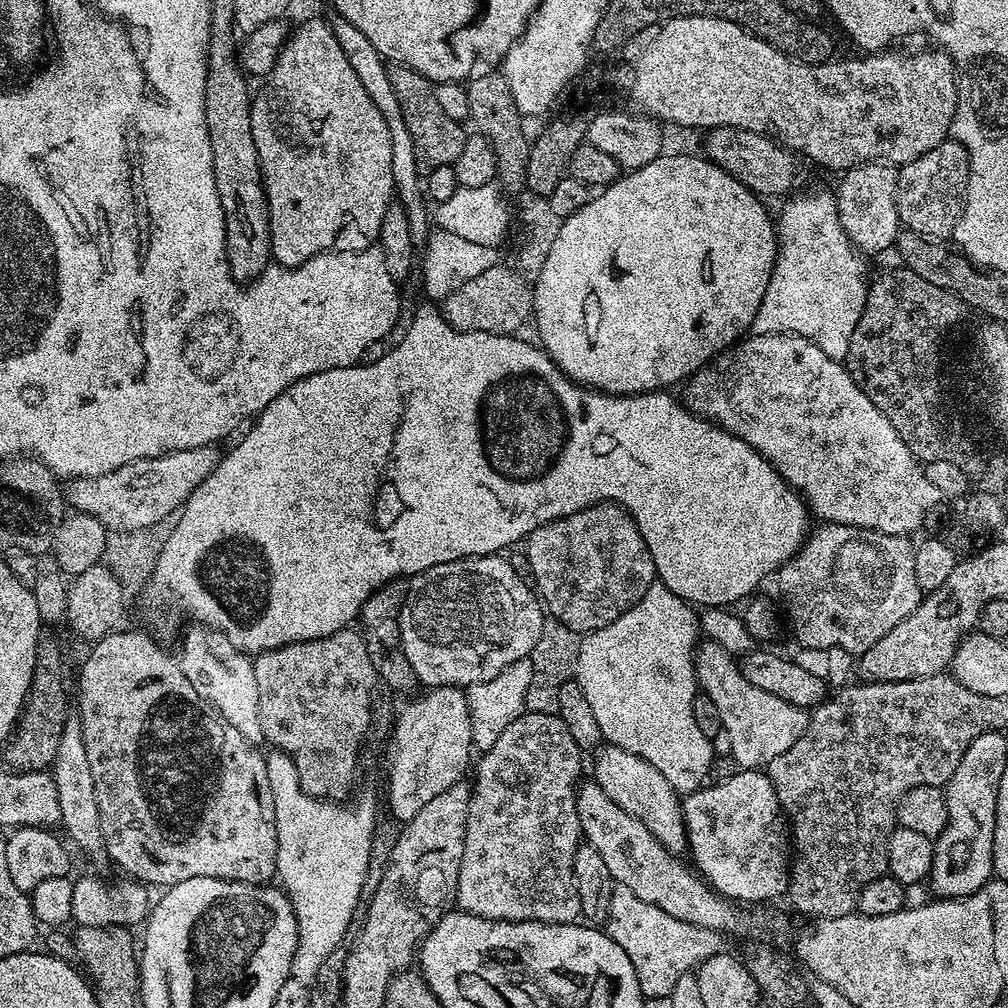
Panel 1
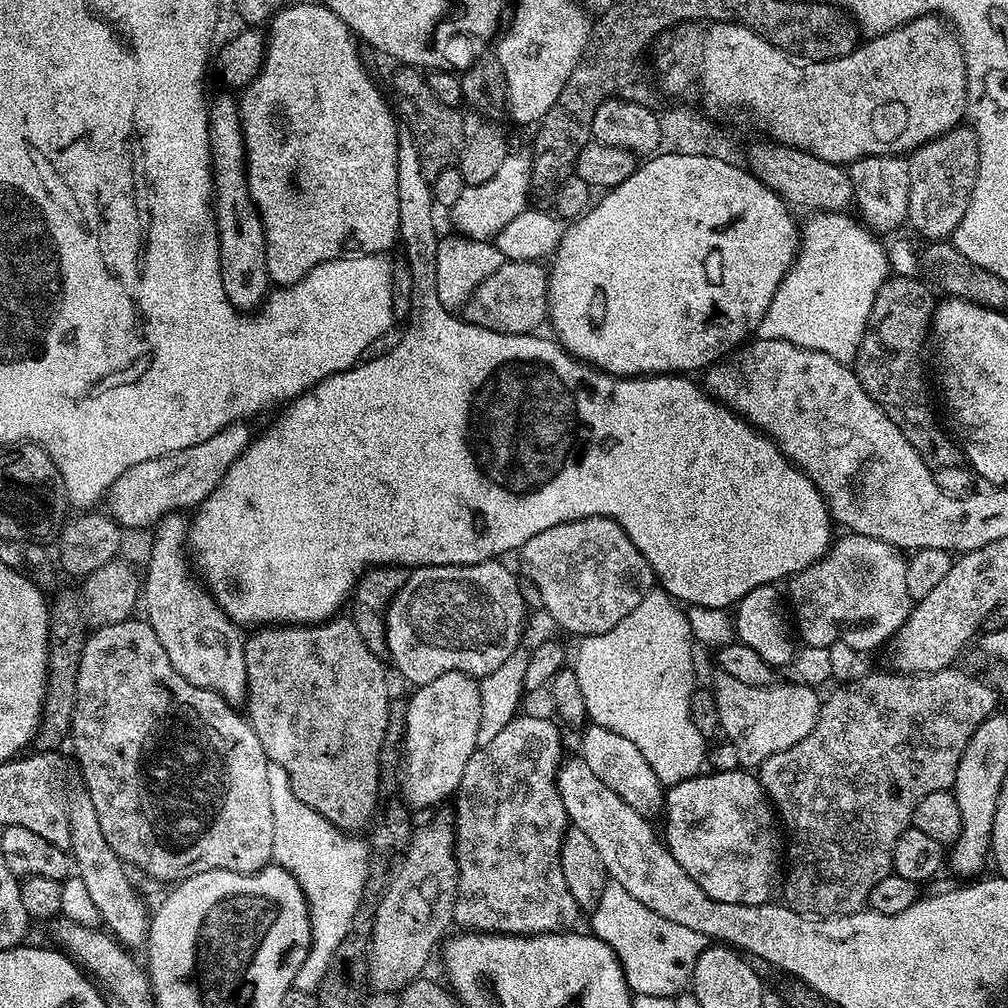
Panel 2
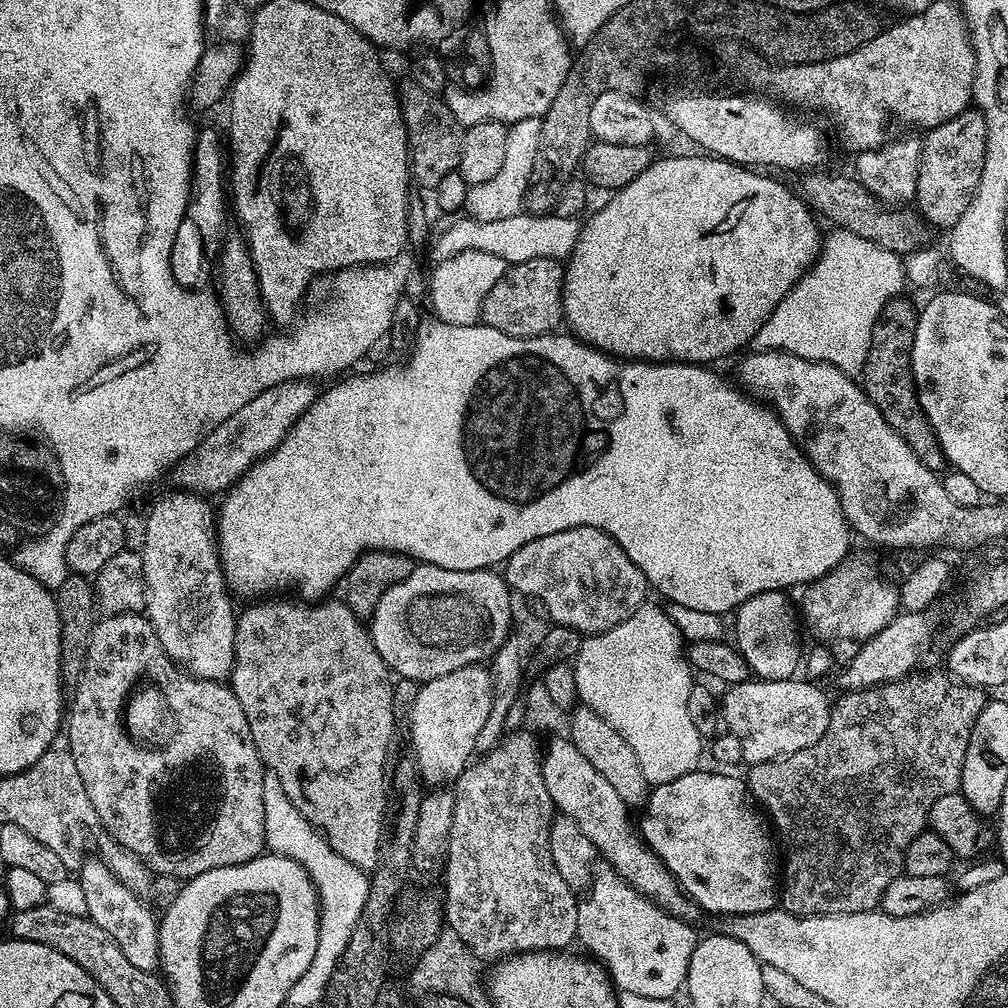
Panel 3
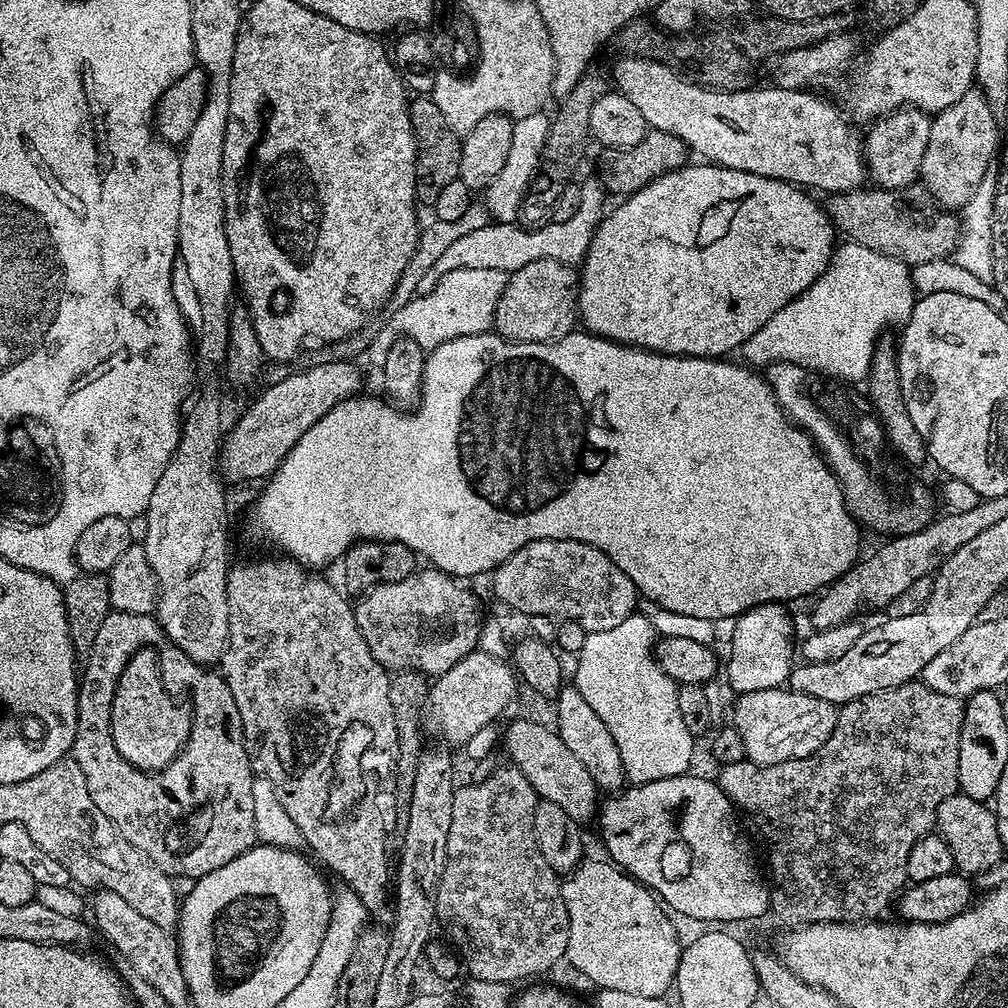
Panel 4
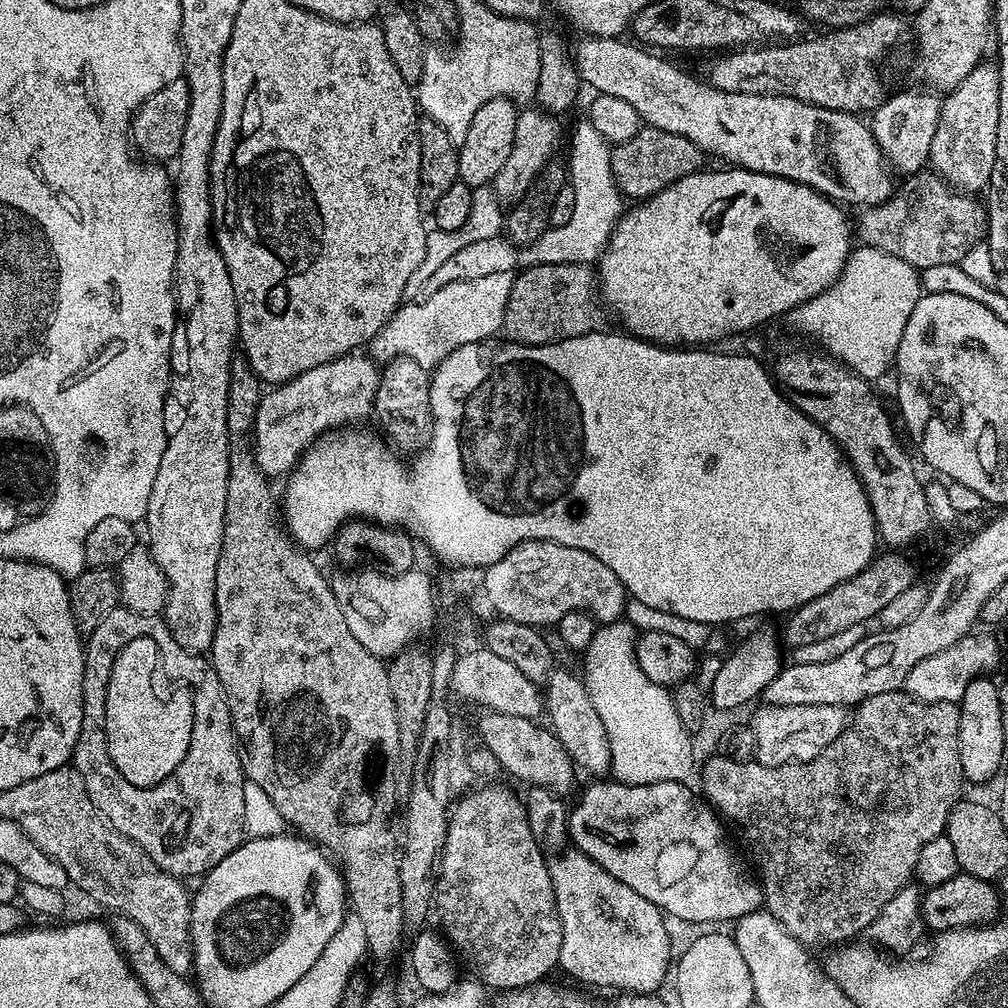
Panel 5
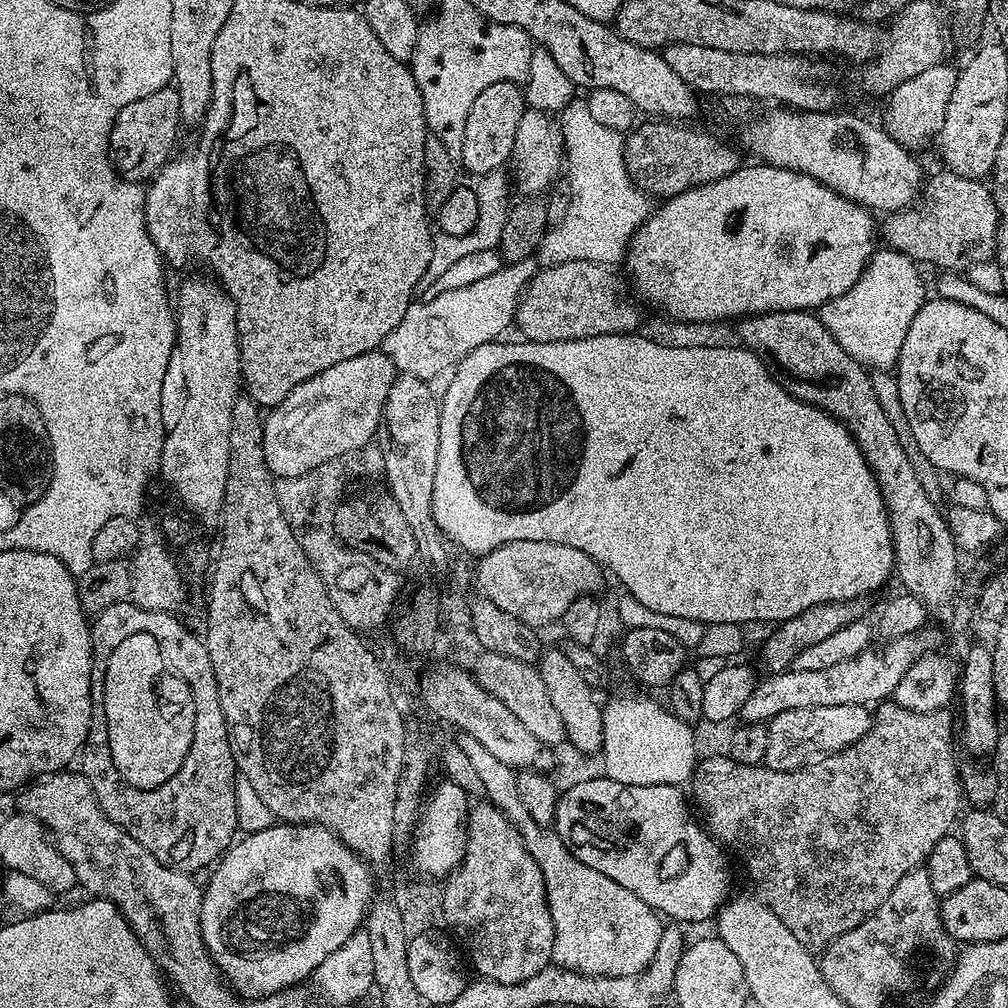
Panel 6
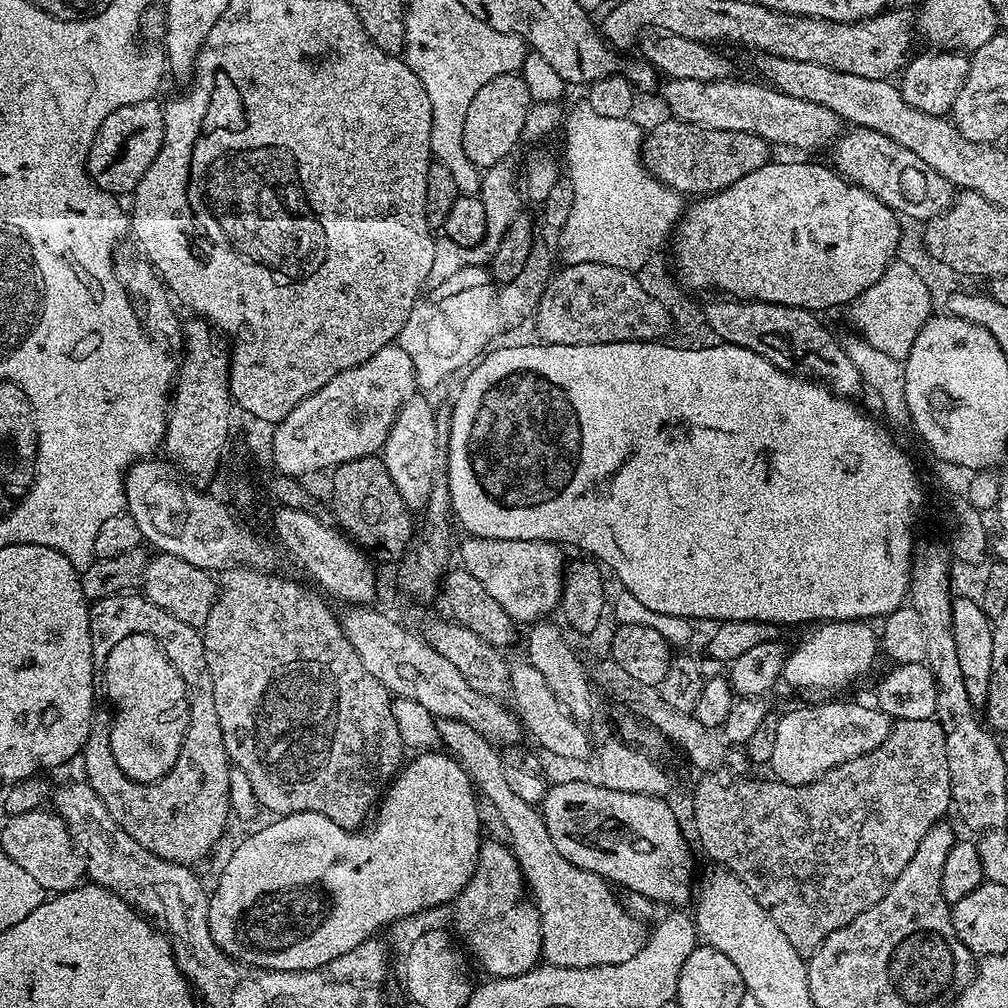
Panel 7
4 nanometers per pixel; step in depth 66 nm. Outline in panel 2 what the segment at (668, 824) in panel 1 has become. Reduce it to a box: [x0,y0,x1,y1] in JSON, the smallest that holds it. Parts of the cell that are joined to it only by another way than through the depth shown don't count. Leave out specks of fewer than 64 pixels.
[579,723,666,818]

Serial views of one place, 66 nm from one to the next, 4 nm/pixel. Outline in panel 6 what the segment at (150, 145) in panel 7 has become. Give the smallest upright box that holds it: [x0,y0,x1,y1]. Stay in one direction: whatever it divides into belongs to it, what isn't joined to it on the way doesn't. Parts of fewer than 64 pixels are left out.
[108,87,180,182]

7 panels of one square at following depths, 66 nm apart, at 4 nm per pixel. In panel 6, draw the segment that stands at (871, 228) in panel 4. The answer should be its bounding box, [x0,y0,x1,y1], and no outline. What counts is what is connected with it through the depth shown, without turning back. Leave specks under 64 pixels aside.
[882,170,1000,270]

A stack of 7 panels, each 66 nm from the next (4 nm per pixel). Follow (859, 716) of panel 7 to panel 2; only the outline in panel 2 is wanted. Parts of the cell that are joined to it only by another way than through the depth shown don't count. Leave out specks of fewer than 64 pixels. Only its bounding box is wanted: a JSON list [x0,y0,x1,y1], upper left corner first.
[710,671,822,769]

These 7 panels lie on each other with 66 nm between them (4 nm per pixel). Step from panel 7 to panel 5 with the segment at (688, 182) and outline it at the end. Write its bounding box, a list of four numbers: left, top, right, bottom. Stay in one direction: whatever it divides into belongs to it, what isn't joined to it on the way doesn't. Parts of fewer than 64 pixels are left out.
[611,126,704,202]

